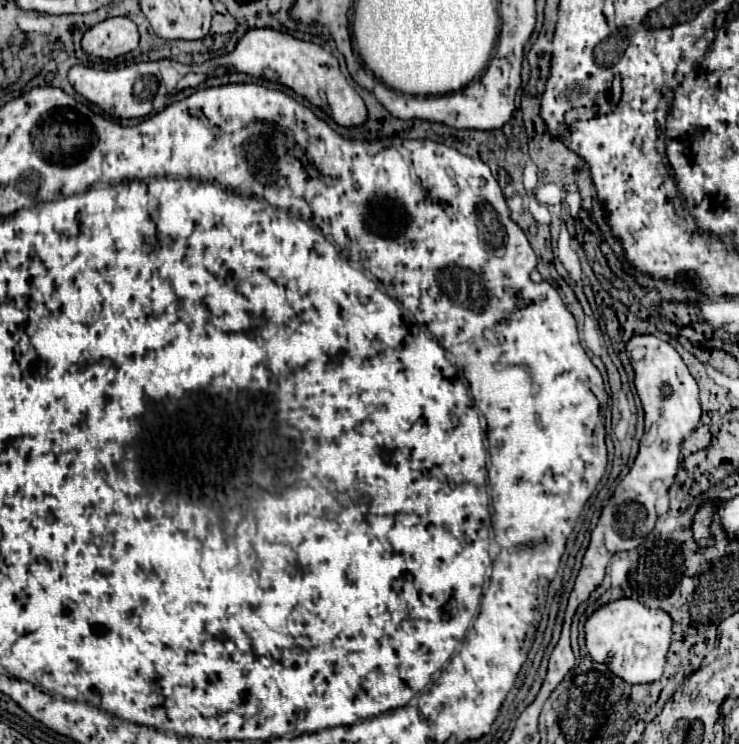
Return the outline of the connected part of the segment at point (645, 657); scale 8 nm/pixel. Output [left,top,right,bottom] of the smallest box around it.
[584,598,672,684]

